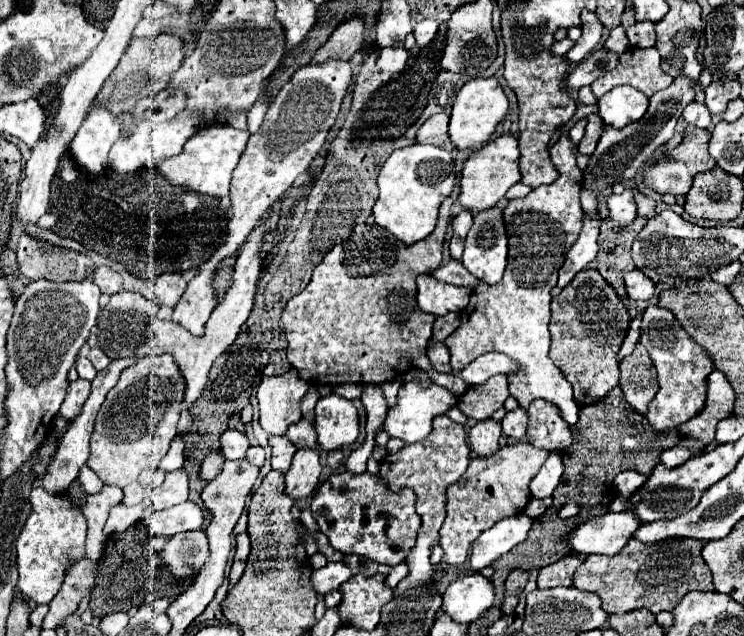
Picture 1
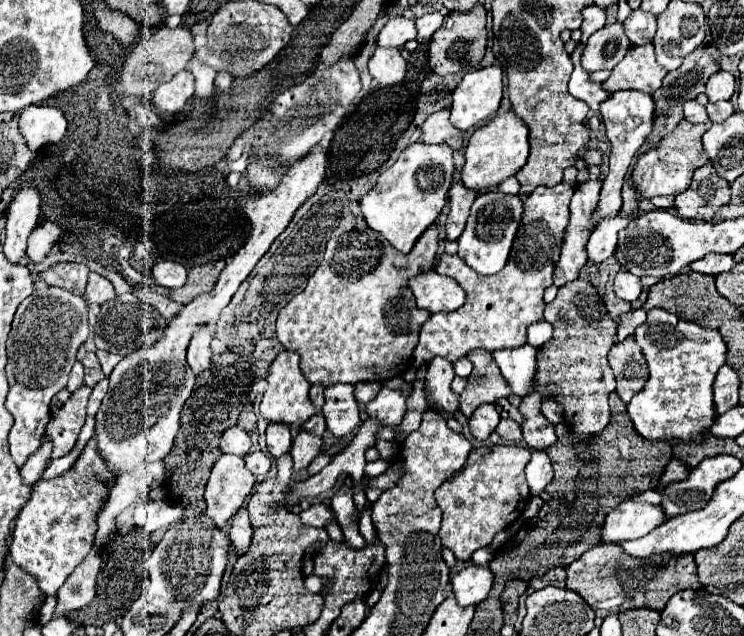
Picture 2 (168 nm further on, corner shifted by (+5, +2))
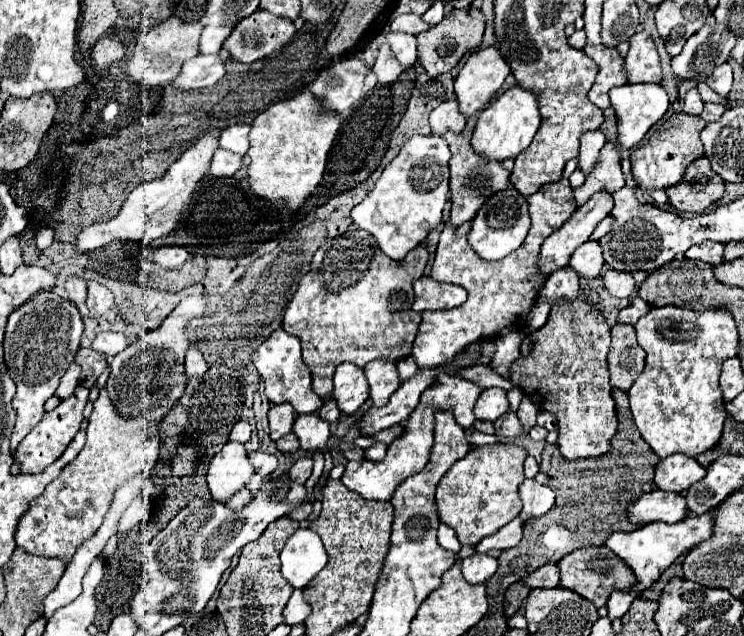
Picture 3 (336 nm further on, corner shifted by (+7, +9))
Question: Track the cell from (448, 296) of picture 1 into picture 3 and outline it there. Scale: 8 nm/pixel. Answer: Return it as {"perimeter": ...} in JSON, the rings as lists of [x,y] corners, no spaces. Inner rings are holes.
{"perimeter":[[[423,276],[415,280],[415,312],[427,312],[427,310],[451,310],[461,306],[467,300],[467,292],[461,286],[455,284],[441,284],[435,282],[429,276]]]}

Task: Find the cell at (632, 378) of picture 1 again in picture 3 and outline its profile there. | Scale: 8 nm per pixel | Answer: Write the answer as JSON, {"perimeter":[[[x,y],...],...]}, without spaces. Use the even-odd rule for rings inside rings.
{"perimeter":[[[615,324],[611,328],[609,372],[613,388],[627,392],[645,366],[645,350],[635,340],[635,328],[629,324]]]}

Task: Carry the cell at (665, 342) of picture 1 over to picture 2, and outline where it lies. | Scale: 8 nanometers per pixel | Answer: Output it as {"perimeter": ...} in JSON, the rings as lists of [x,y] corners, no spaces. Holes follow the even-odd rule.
{"perimeter":[[[651,309],[647,313],[647,319],[643,325],[639,325],[635,329],[635,341],[639,343],[647,365],[649,365],[649,381],[647,385],[631,399],[631,403],[627,405],[629,417],[637,429],[639,435],[647,437],[647,439],[701,439],[701,433],[707,431],[707,427],[711,427],[713,423],[713,379],[717,369],[725,363],[725,341],[723,337],[713,331],[713,329],[705,329],[699,327],[691,321],[683,321],[677,315],[665,311],[665,309]]]}

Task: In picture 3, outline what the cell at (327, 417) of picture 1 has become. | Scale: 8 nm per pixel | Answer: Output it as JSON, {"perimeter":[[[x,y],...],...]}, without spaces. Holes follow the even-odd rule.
{"perimeter":[[[341,364],[333,376],[333,382],[333,398],[345,414],[355,414],[359,406],[369,398],[369,382],[365,378],[365,372],[355,364]]]}

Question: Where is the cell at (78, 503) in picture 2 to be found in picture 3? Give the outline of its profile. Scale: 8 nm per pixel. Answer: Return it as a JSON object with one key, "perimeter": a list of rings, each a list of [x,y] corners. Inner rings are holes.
{"perimeter":[[[103,386],[97,402],[93,404],[93,414],[91,414],[89,426],[87,426],[87,442],[85,442],[83,450],[71,464],[65,466],[63,474],[57,480],[53,480],[53,484],[49,484],[39,498],[33,500],[29,512],[21,518],[21,524],[17,528],[17,534],[15,534],[17,546],[25,548],[29,554],[35,554],[35,556],[65,558],[69,562],[73,556],[73,550],[77,550],[81,546],[81,542],[85,542],[99,530],[99,526],[111,506],[115,490],[125,480],[129,480],[137,474],[149,472],[159,462],[159,450],[161,450],[159,424],[147,420],[145,416],[137,416],[137,418],[121,416],[115,410],[113,402],[109,400],[107,388]]]}

